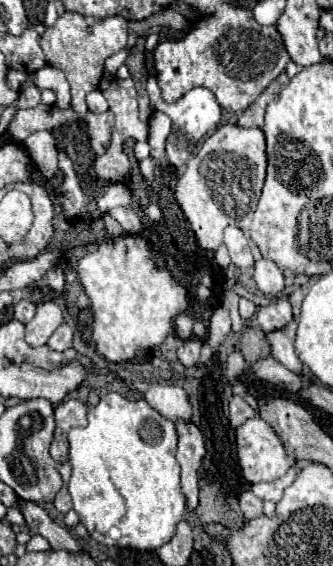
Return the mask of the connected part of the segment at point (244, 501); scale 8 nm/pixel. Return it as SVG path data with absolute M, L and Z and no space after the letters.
M250 490L240 494L240 510L246 520L262 516L262 500L258 500Z

